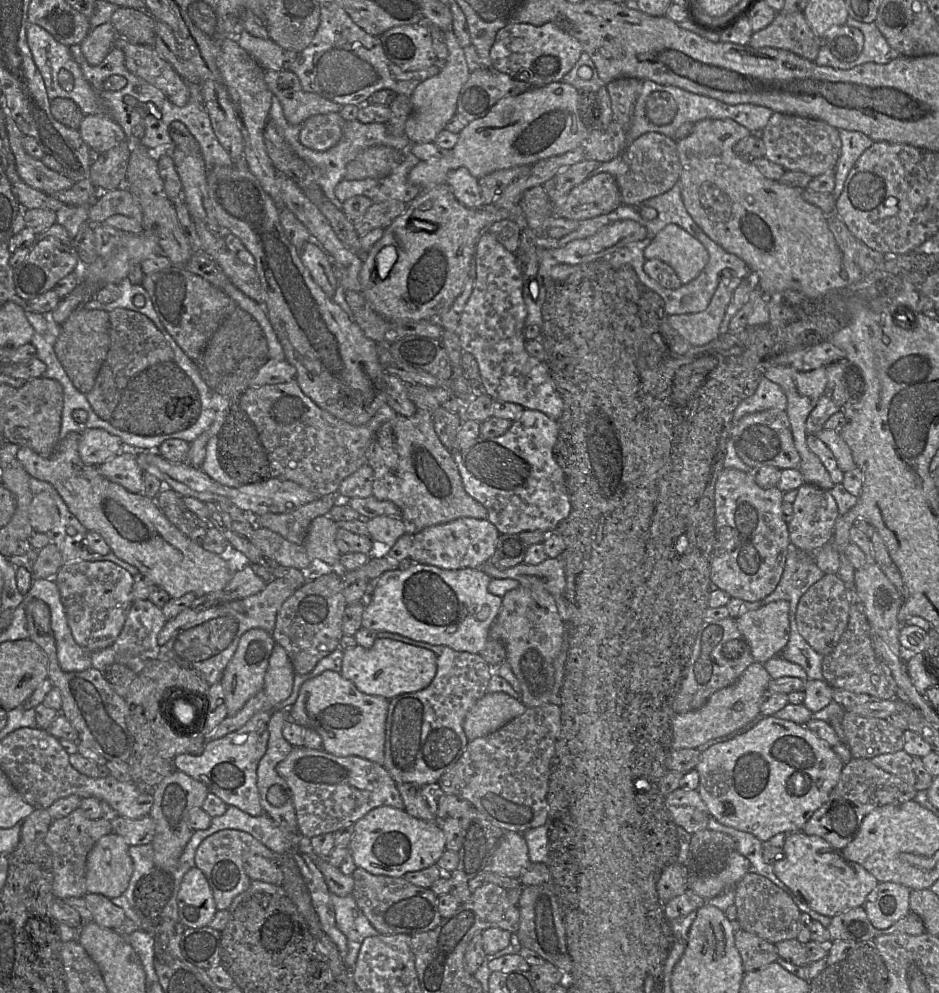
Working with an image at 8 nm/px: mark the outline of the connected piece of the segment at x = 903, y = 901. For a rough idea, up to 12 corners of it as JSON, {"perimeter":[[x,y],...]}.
{"perimeter":[[879,882],[864,904],[886,929],[911,911],[911,889]]}

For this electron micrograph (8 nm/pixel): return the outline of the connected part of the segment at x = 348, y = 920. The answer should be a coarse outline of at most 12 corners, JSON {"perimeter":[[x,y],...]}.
{"perimeter":[[330,893],[336,926],[347,938],[345,964],[356,964],[364,939],[380,933],[353,895]]}

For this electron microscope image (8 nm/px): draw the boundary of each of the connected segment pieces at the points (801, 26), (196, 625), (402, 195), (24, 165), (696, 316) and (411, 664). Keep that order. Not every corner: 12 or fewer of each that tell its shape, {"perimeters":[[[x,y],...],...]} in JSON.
{"perimeters":[[[777,12],[752,33],[753,48],[814,62],[822,39],[803,12]],[[278,578],[203,610],[163,655],[221,682],[241,636],[272,634],[297,589]],[[409,149],[389,175],[343,179],[335,188],[345,202],[366,196],[374,203],[407,204],[422,190],[408,181],[418,159]],[[10,115],[6,129],[21,180],[47,194],[75,183],[47,168],[23,147],[24,134]],[[721,277],[708,307],[671,315],[670,326],[687,342],[704,346],[720,325],[742,279]],[[377,638],[344,650],[340,674],[391,699],[426,688],[437,657]]]}

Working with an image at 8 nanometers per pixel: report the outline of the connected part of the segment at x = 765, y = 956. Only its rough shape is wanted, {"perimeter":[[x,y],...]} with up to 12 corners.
{"perimeter":[[740,929],[734,934],[745,972],[779,958],[775,944]]}

